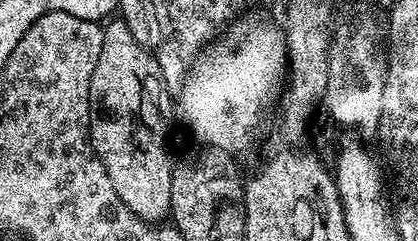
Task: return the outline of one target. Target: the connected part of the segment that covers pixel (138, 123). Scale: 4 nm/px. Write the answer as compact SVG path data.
M114 19L102 29L104 50L92 74L90 145L108 170L120 200L147 224L157 225L171 215L175 171L166 145L166 124L162 121L162 75L156 58L136 42L136 34L128 30L125 20Z

